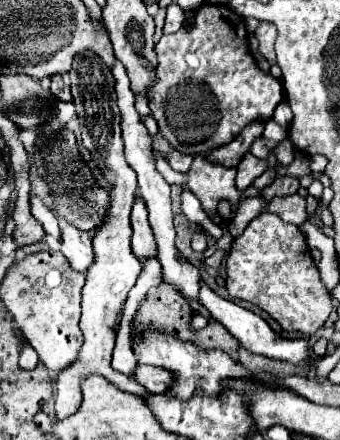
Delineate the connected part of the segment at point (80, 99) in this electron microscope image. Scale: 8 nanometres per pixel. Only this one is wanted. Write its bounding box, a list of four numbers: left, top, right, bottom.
[55,52,149,420]

